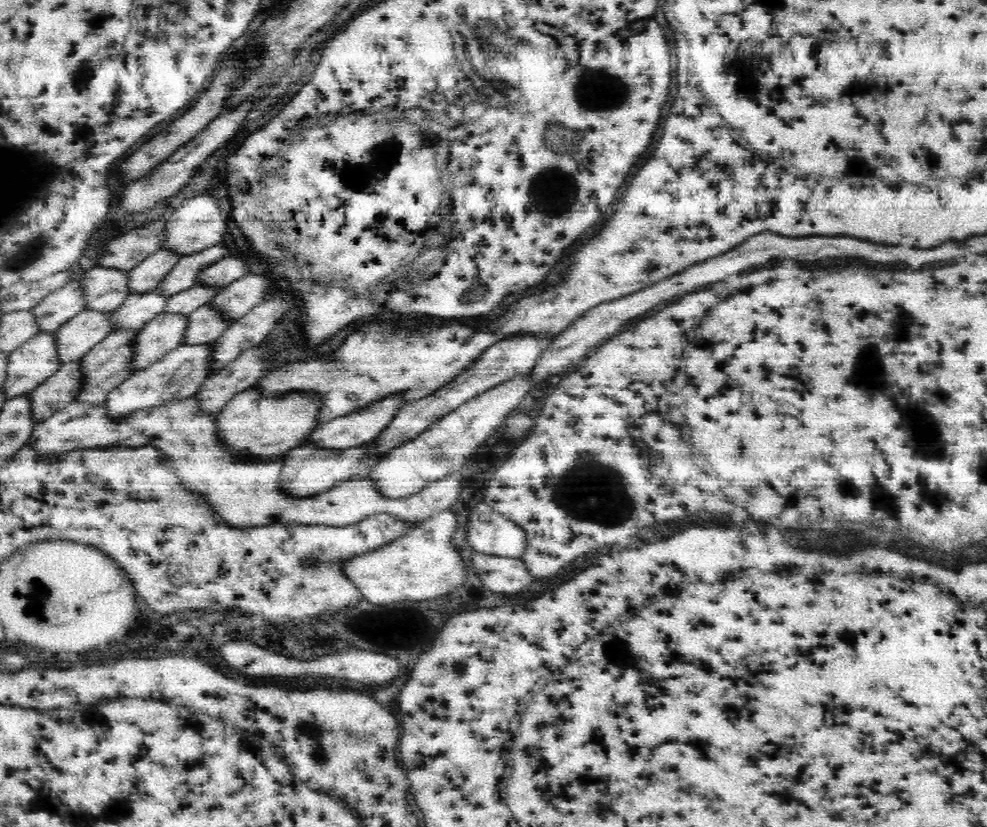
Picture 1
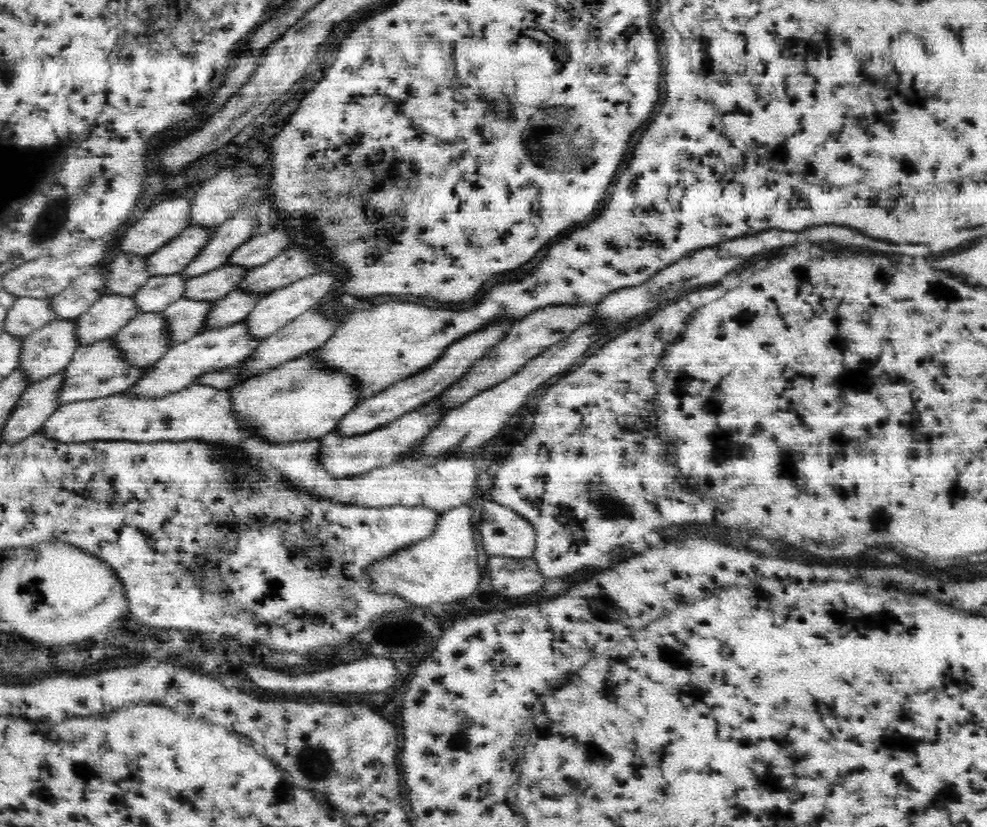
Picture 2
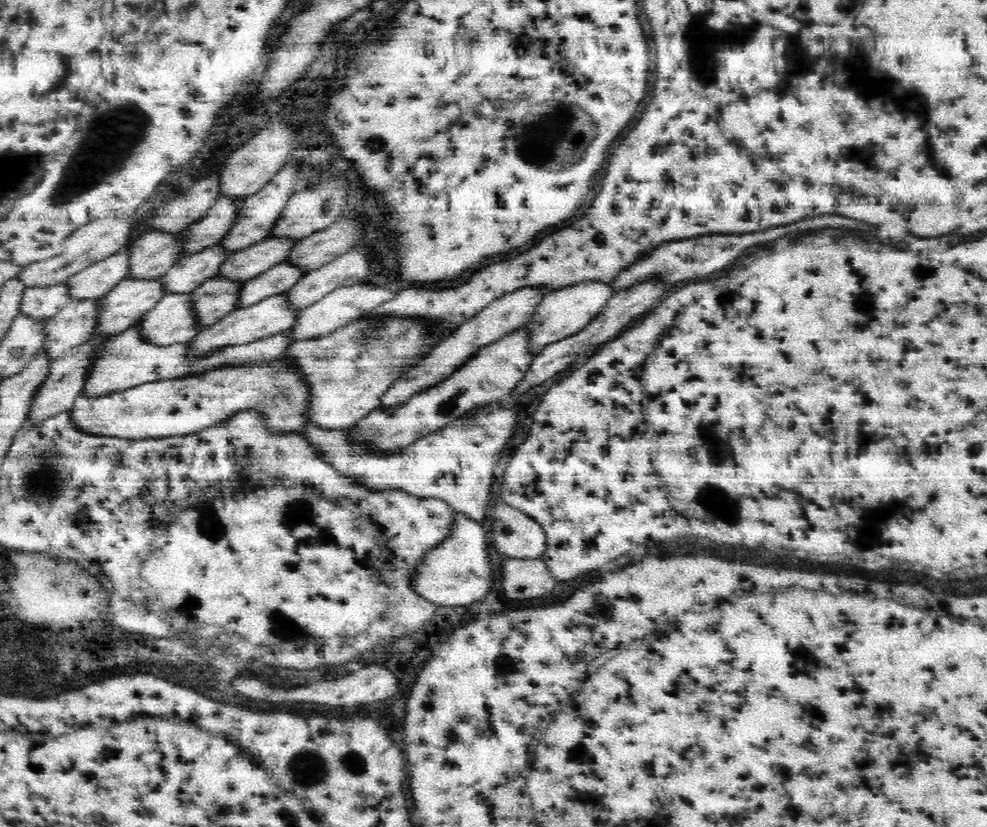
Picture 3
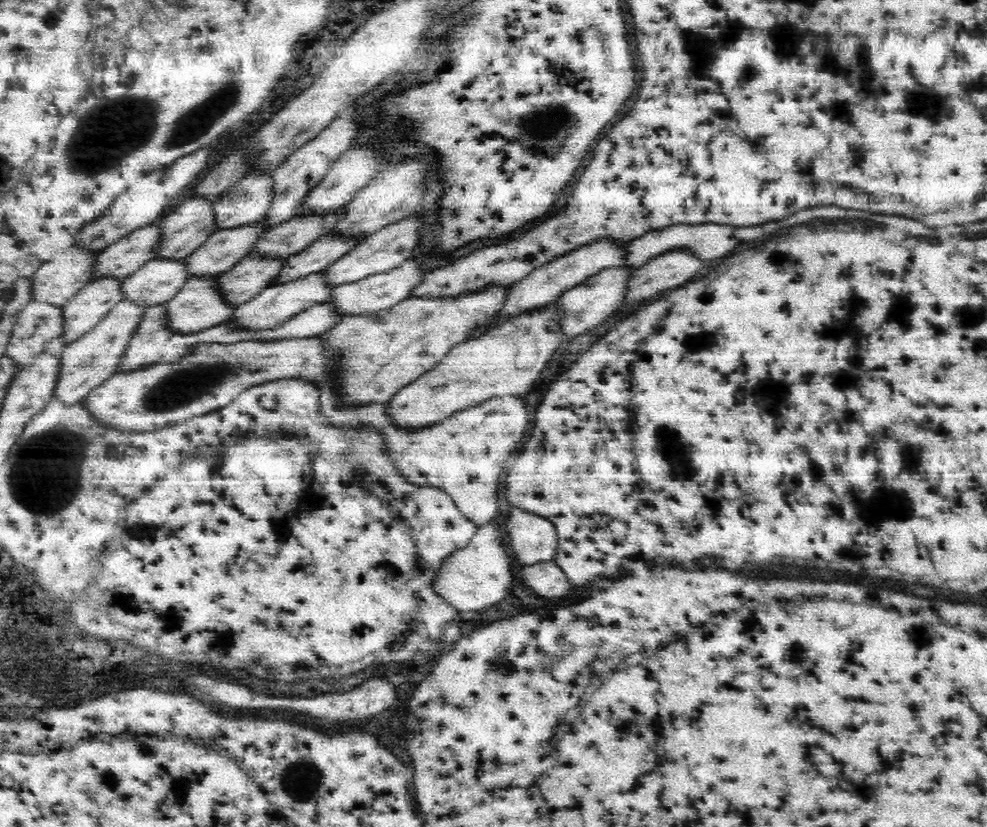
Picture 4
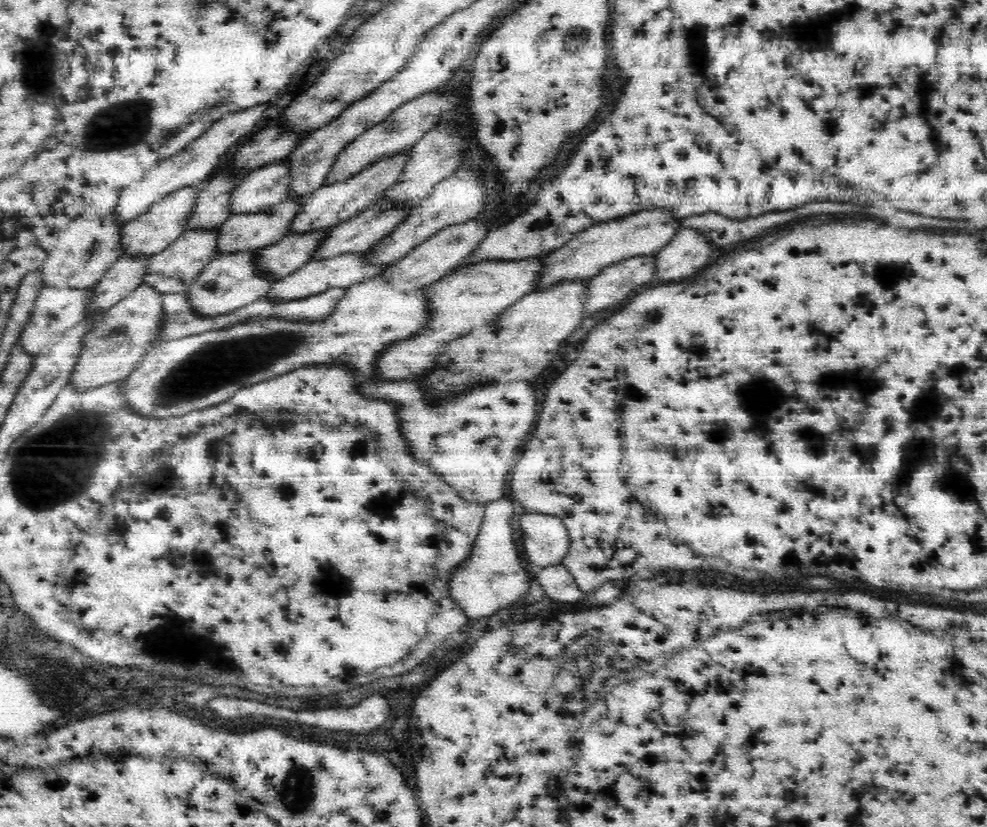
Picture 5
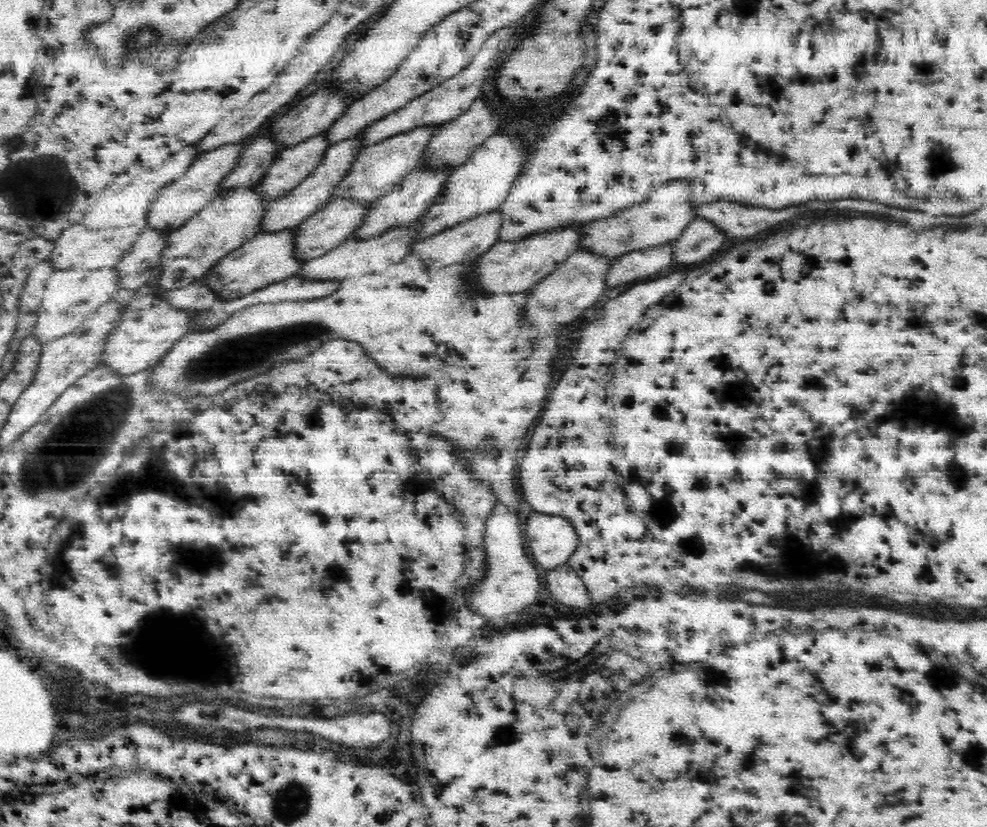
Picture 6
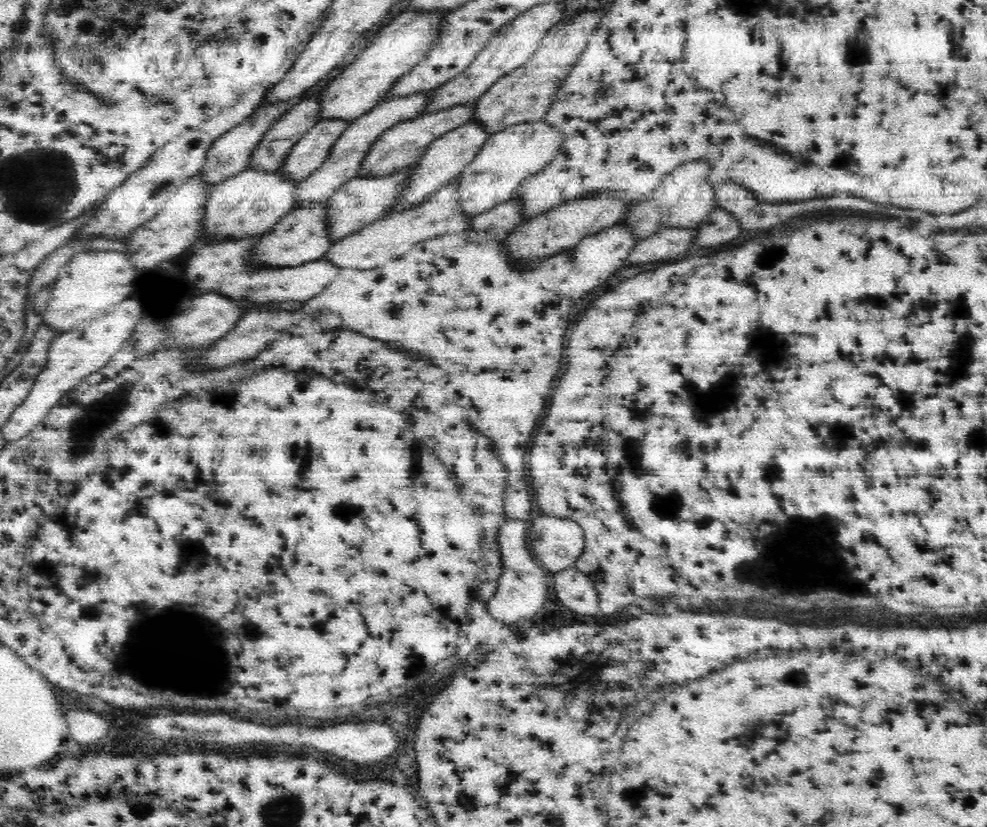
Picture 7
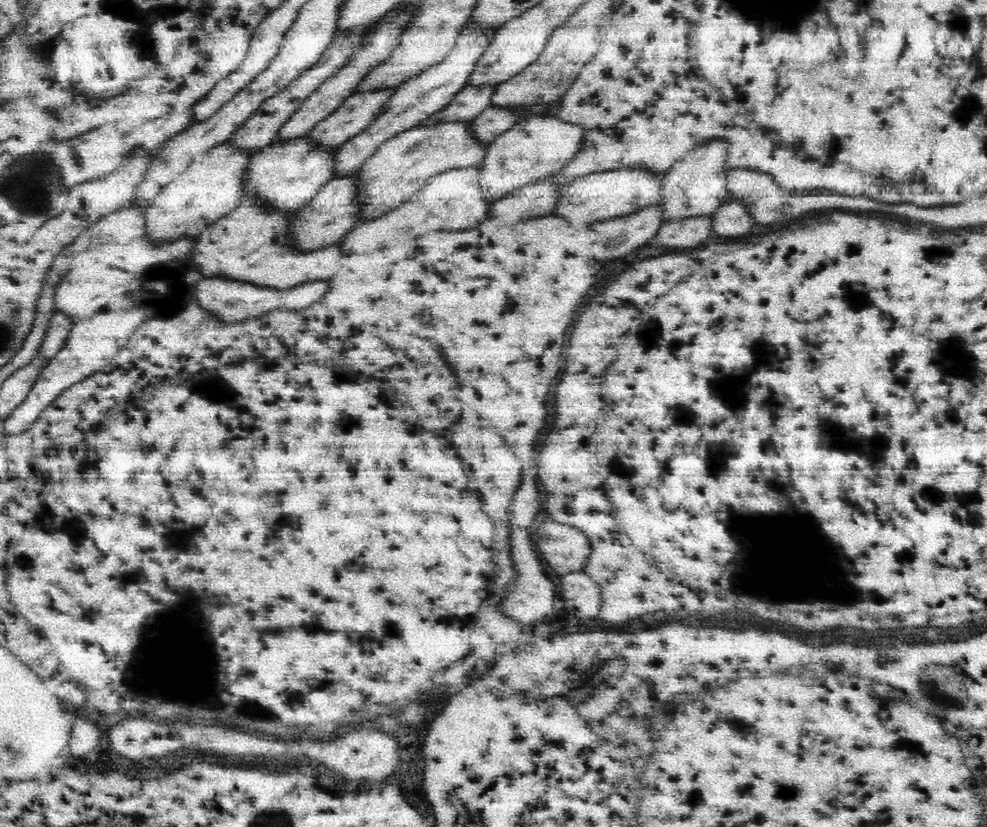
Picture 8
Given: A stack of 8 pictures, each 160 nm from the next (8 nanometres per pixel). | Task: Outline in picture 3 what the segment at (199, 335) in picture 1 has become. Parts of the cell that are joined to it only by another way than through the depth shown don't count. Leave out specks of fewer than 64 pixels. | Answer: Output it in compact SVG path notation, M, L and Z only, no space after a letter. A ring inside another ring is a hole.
M292 263L277 264L256 278L244 282L244 286L240 288L240 298L236 302L236 308L259 303L260 300L276 293L286 293L304 275L304 271Z

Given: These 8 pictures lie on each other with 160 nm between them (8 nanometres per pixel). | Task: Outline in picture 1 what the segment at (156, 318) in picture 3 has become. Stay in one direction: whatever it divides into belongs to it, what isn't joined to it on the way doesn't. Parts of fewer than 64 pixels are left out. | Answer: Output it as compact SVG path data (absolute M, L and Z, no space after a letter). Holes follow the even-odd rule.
M130 329L112 331L102 342L96 344L92 350L89 350L83 356L81 359L83 392L76 401L88 404L102 404L107 399L108 394L133 373L132 362L134 362L136 333L130 331Z

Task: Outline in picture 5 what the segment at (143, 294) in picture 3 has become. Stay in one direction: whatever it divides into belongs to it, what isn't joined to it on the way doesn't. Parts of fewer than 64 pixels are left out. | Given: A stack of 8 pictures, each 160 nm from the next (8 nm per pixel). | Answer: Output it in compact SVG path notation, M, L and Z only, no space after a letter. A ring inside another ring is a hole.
M196 229L184 231L168 248L153 254L146 266L146 276L142 277L142 285L146 284L162 294L188 293L190 284L207 267L216 256L219 229Z

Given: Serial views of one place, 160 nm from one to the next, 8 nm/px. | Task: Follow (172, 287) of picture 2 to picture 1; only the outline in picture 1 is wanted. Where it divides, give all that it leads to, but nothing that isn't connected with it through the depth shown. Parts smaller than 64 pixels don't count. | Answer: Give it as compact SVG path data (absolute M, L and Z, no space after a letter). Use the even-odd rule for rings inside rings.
M158 288L143 293L130 293L124 304L114 310L115 326L112 331L130 329L138 332L164 311L168 299L168 295Z

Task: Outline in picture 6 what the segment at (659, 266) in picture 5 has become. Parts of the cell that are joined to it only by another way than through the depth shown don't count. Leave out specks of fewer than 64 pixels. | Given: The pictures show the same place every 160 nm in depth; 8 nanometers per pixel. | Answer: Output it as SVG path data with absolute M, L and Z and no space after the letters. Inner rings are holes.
M695 218L688 224L680 238L672 243L674 263L686 266L700 264L702 260L710 258L716 250L720 249L725 237L714 224Z

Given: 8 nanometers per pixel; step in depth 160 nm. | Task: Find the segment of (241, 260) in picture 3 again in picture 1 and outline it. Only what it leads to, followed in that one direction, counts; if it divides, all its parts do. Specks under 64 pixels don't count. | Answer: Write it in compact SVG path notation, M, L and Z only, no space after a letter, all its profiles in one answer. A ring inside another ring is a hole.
M198 284L192 285L188 290L172 295L164 308L165 314L177 316L189 316L210 300L216 298L216 294L222 288L204 287Z

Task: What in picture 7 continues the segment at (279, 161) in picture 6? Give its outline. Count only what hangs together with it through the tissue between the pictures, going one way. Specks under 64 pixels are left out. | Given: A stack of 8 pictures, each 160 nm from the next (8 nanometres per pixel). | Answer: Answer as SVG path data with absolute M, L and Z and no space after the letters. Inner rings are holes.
M342 119L319 120L290 149L278 171L294 183L308 178L328 158L329 151L348 128L349 122Z

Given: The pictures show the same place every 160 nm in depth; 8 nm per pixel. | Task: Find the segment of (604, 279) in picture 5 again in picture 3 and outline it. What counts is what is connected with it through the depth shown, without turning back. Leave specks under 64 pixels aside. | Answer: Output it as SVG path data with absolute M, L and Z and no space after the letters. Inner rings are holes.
M584 281L566 288L552 291L540 300L534 314L524 324L530 333L530 351L538 354L547 344L580 332L589 322L602 312L606 303L615 292L611 283L600 281Z

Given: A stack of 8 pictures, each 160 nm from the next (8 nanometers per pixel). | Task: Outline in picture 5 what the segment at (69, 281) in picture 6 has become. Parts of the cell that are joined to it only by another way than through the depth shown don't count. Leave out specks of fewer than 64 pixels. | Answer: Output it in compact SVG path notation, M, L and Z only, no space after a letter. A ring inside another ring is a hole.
M43 285L34 302L32 315L25 322L17 344L22 345L32 356L40 354L48 343L54 342L56 336L62 335L87 317L86 306L92 300L92 289L94 287L68 289L58 288L56 285Z

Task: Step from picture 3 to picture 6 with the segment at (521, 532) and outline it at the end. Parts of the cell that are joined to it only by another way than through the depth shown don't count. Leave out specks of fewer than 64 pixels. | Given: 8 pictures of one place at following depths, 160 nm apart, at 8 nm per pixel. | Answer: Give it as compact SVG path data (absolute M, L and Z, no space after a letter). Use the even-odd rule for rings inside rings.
M528 516L526 536L532 556L542 568L556 568L568 563L580 544L576 528L560 516Z

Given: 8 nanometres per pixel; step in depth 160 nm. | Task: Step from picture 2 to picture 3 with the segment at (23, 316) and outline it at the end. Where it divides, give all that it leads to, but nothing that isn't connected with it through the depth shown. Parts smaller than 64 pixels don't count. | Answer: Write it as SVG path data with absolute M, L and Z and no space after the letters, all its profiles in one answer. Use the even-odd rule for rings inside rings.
M57 282L42 288L28 287L23 292L20 312L46 322L63 309L70 299L68 285L64 282Z

